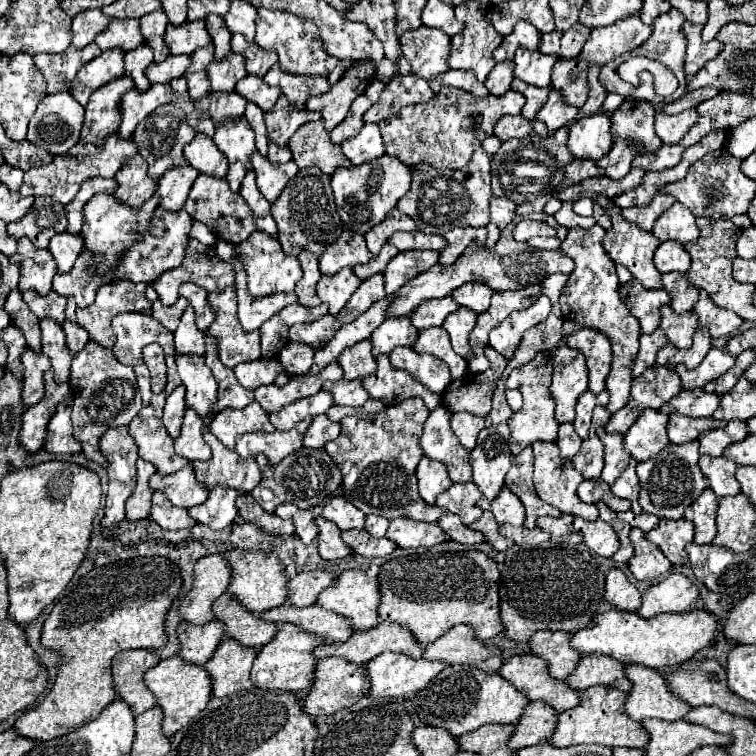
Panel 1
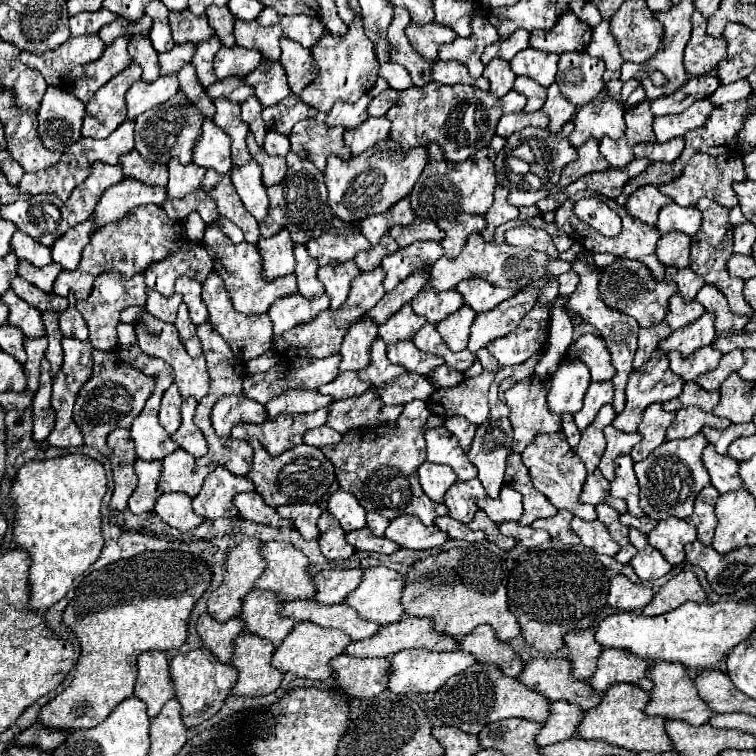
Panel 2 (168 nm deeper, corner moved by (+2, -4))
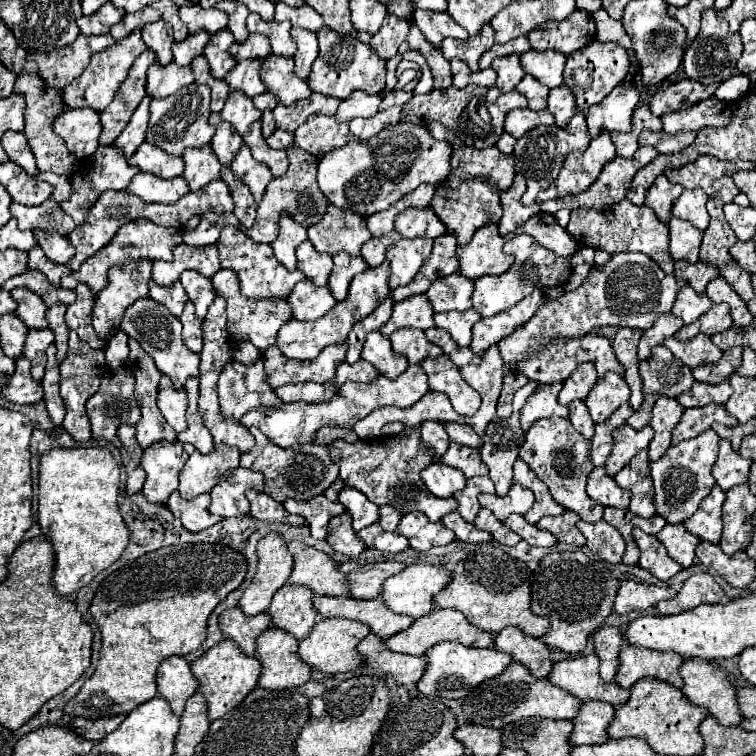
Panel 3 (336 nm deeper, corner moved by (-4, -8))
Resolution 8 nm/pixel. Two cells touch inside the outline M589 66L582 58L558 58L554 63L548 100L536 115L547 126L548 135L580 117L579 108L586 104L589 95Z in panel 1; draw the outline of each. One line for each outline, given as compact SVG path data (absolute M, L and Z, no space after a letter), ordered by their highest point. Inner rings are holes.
M558 58L551 72L551 88L562 92L569 105L582 108L589 95L589 66L582 58Z
M550 88L548 100L538 111L536 118L547 126L547 134L553 135L556 130L569 126L580 117L579 108L569 105L562 92Z

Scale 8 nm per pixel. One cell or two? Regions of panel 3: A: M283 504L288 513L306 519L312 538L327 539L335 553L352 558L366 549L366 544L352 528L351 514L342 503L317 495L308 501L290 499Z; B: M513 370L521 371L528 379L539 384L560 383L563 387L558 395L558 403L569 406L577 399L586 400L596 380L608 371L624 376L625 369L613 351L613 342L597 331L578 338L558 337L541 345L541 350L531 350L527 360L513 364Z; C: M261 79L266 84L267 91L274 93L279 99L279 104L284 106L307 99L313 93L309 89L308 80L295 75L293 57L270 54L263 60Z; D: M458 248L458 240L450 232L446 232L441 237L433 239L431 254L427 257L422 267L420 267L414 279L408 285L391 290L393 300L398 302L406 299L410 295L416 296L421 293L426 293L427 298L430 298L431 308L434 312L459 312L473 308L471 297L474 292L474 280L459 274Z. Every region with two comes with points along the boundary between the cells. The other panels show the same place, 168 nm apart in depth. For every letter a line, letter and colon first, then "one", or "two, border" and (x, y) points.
A: two, border (345, 510), (336, 514), (328, 522), (326, 538)
B: two, border (598, 377), (591, 362), (581, 362), (563, 383)
C: one
D: two, border (457, 272), (439, 277), (426, 292)

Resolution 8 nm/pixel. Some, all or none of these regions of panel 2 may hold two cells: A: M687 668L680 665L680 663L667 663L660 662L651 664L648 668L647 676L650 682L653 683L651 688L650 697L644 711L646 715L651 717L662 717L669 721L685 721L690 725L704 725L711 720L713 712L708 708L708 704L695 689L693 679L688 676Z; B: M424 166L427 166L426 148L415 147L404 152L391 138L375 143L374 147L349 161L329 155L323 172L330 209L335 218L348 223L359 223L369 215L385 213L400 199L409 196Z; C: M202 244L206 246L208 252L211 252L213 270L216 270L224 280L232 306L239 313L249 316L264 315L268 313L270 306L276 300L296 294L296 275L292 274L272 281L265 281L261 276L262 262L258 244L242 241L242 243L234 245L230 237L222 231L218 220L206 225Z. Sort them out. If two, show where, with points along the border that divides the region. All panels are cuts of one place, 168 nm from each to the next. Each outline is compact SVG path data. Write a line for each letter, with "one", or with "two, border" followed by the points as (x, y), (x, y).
A: one
B: one
C: one

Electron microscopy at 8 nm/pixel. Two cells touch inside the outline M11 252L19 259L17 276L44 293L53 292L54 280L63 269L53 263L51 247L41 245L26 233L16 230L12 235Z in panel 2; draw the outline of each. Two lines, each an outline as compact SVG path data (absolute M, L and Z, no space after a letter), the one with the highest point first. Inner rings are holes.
M19 230L12 235L11 252L14 252L19 260L28 261L36 267L44 267L53 263L51 247L37 243L32 237Z
M19 260L17 276L25 279L25 281L29 281L33 286L38 287L40 291L50 293L53 292L54 280L56 280L56 277L62 270L61 265L57 265L57 263L36 267L32 263L28 263L28 261Z

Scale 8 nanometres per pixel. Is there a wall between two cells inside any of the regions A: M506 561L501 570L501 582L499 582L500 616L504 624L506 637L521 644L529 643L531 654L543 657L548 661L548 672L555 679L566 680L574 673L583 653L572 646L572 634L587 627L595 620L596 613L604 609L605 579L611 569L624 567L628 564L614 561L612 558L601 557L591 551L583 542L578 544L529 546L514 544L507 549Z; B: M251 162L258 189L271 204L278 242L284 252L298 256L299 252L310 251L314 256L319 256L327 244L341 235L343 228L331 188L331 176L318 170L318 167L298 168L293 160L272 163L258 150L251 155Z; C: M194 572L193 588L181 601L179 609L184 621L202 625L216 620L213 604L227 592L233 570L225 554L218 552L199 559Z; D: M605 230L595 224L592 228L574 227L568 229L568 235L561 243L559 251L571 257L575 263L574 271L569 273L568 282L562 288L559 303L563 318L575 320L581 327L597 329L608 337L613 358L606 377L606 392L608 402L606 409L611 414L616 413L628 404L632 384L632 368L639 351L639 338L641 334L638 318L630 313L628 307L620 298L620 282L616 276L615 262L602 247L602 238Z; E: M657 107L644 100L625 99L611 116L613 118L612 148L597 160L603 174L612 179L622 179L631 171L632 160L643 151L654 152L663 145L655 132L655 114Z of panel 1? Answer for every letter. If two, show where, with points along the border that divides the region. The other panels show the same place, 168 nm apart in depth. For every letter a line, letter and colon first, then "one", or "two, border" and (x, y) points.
A: two, border (572, 633), (567, 630), (538, 630), (528, 642)
B: two, border (299, 168), (284, 186), (271, 204)
C: one
D: one
E: one

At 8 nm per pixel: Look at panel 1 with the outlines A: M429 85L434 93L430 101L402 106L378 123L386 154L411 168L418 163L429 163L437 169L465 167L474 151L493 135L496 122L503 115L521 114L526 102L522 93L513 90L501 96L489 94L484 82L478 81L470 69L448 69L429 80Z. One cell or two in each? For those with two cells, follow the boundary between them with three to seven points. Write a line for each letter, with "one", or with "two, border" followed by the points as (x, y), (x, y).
A: two, border (434, 94), (444, 85), (456, 86), (477, 96), (488, 94)

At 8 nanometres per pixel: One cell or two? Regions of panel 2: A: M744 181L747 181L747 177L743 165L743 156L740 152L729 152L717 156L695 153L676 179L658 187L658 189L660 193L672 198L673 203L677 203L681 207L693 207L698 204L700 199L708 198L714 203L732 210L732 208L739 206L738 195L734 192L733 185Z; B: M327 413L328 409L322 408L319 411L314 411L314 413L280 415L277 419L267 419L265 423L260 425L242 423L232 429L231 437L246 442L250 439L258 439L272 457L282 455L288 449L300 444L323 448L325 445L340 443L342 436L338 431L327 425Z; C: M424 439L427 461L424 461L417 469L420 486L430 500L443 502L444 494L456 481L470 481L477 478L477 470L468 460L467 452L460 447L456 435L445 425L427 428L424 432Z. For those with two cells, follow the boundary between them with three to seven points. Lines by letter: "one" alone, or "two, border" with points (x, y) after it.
A: one
B: two, border (326, 424), (324, 423), (309, 429), (303, 435), (303, 443)
C: two, border (427, 461), (447, 464), (453, 470), (457, 480)

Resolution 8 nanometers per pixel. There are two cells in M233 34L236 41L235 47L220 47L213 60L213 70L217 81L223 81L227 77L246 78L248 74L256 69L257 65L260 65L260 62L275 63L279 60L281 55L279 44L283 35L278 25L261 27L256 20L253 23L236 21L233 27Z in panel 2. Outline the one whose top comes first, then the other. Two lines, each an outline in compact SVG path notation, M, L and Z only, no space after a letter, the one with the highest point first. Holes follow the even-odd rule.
M256 20L253 23L236 21L233 34L236 45L260 52L261 62L275 63L279 60L281 55L279 44L283 35L278 25L261 27Z
M235 45L235 47L220 47L213 60L213 70L217 81L227 77L246 78L248 74L260 65L262 55L255 49L248 49Z

